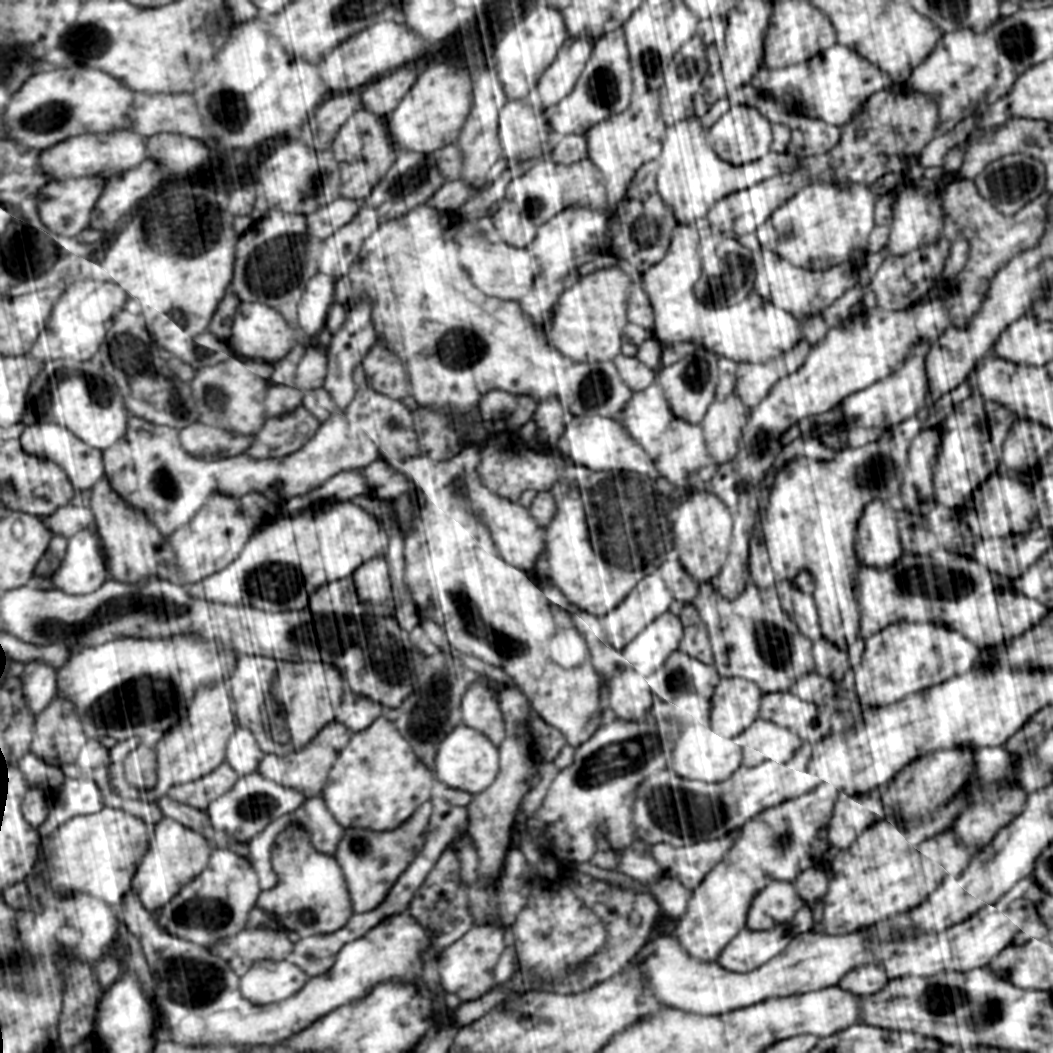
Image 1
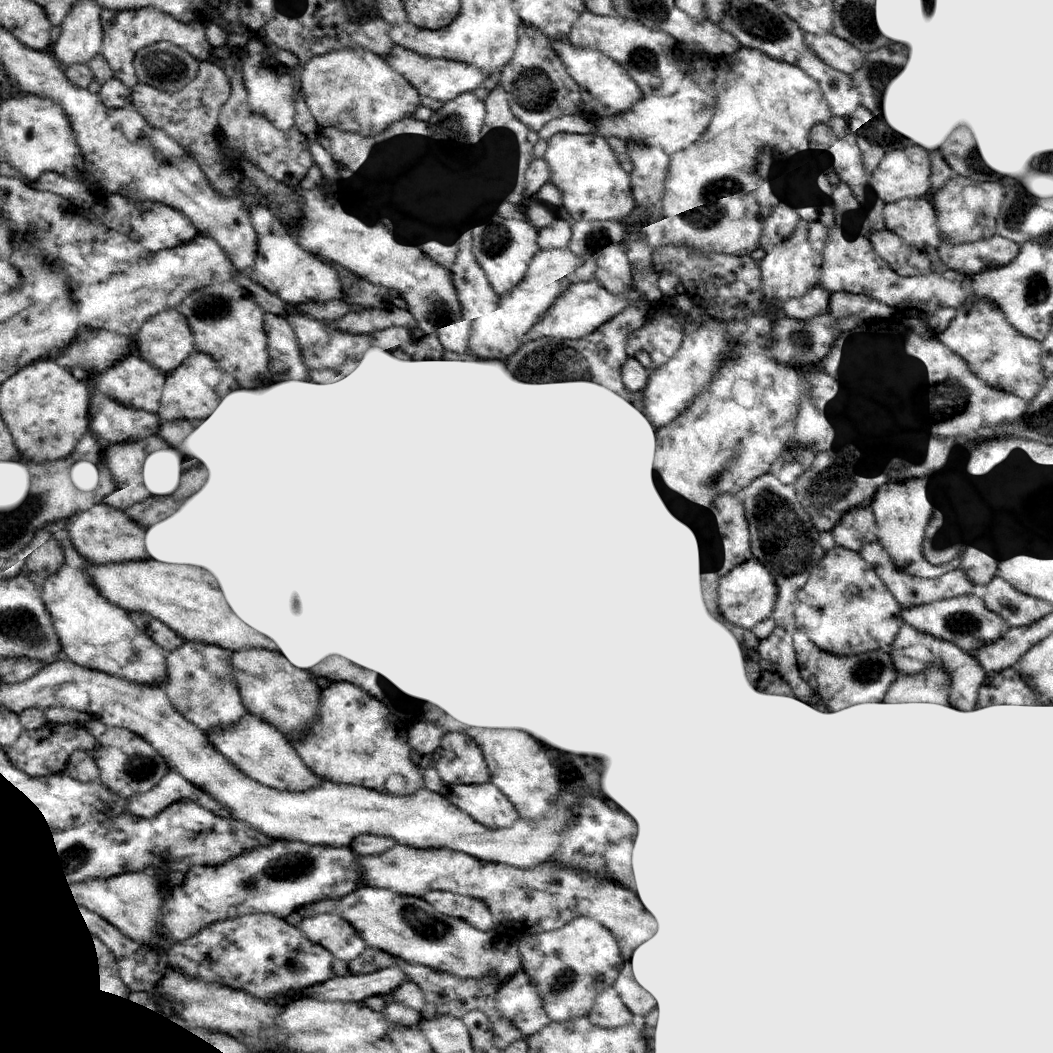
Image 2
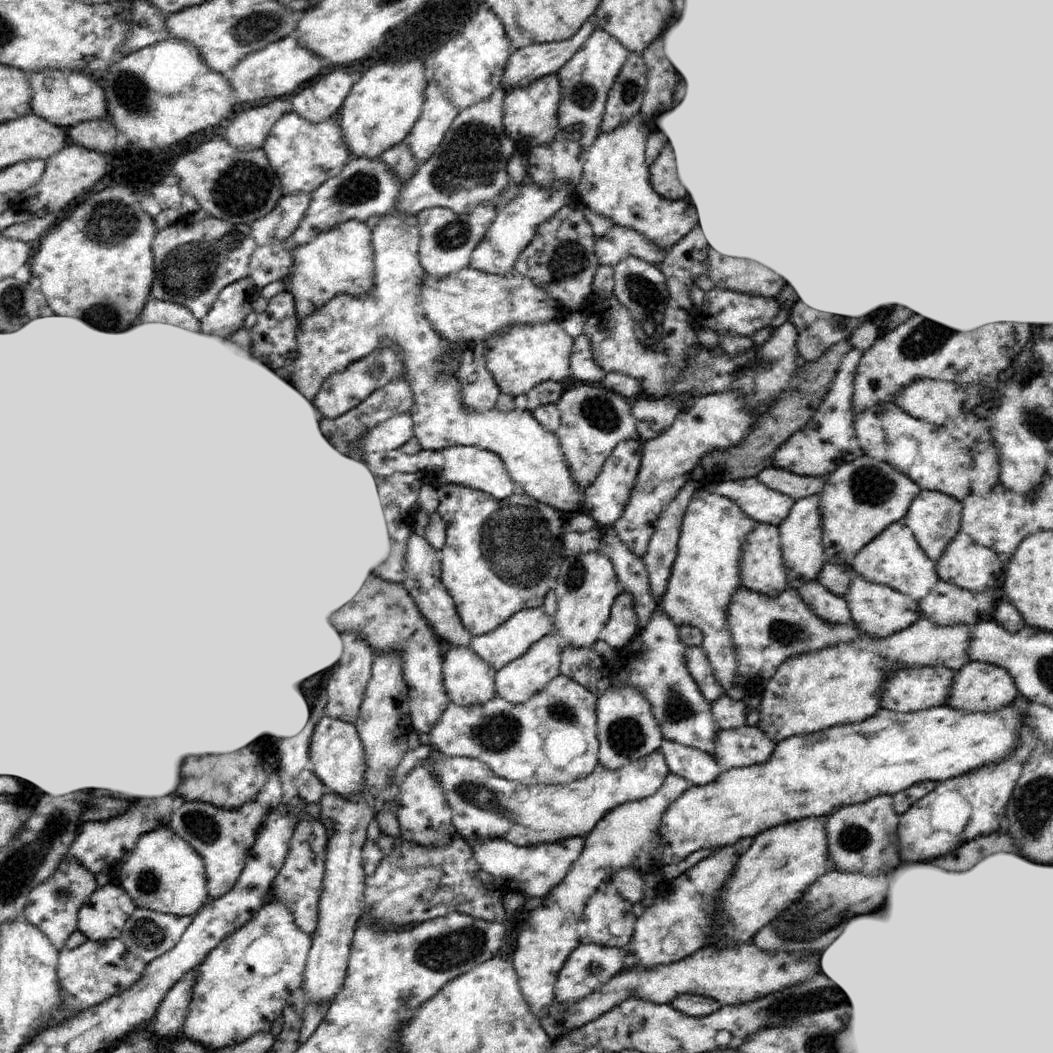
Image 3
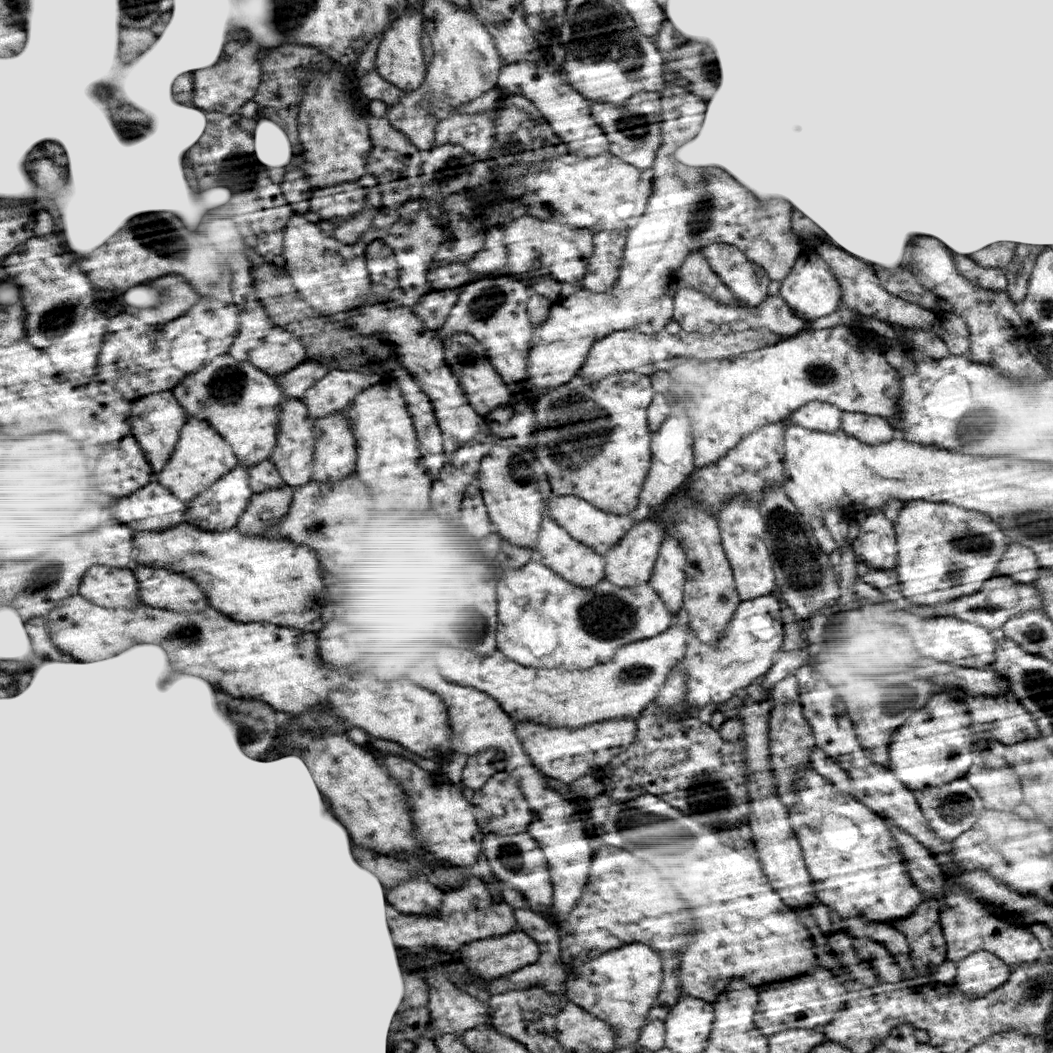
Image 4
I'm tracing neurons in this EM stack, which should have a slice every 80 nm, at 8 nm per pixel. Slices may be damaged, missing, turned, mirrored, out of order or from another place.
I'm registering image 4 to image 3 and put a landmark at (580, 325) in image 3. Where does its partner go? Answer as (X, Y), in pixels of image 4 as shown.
(500, 213)

